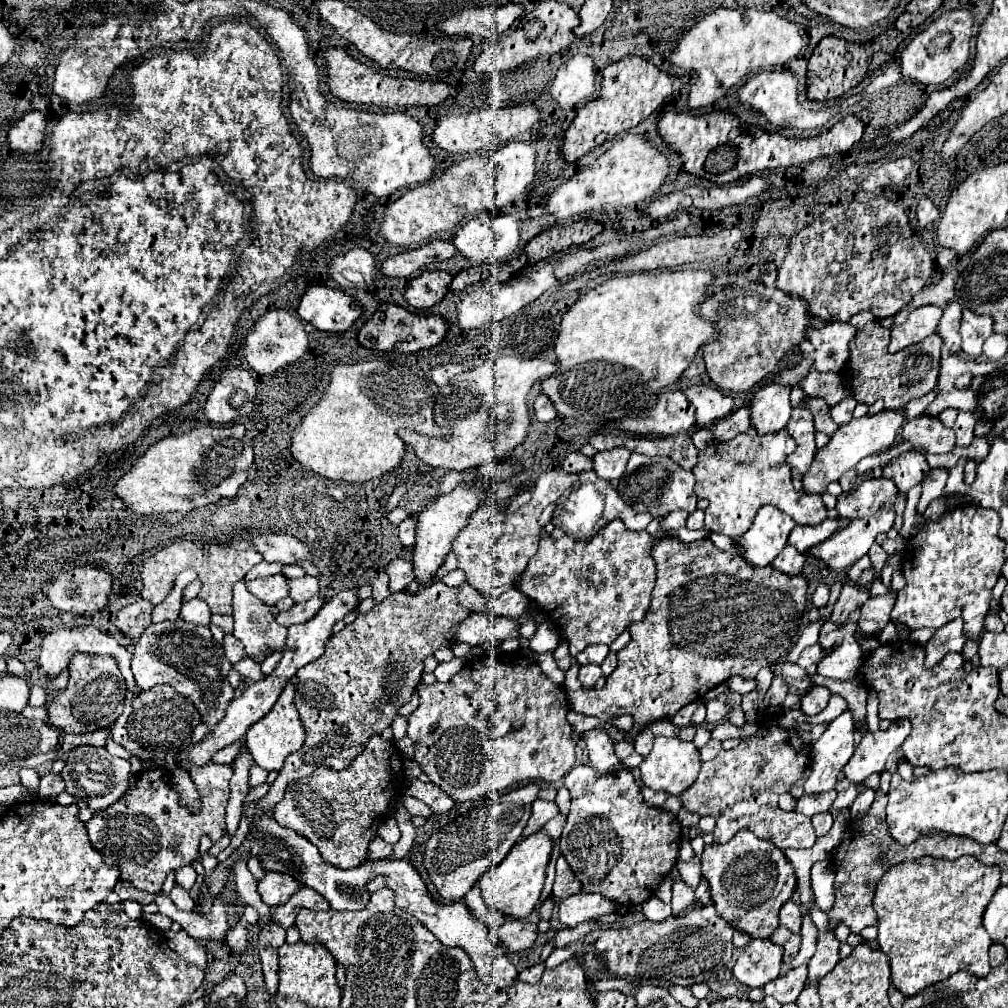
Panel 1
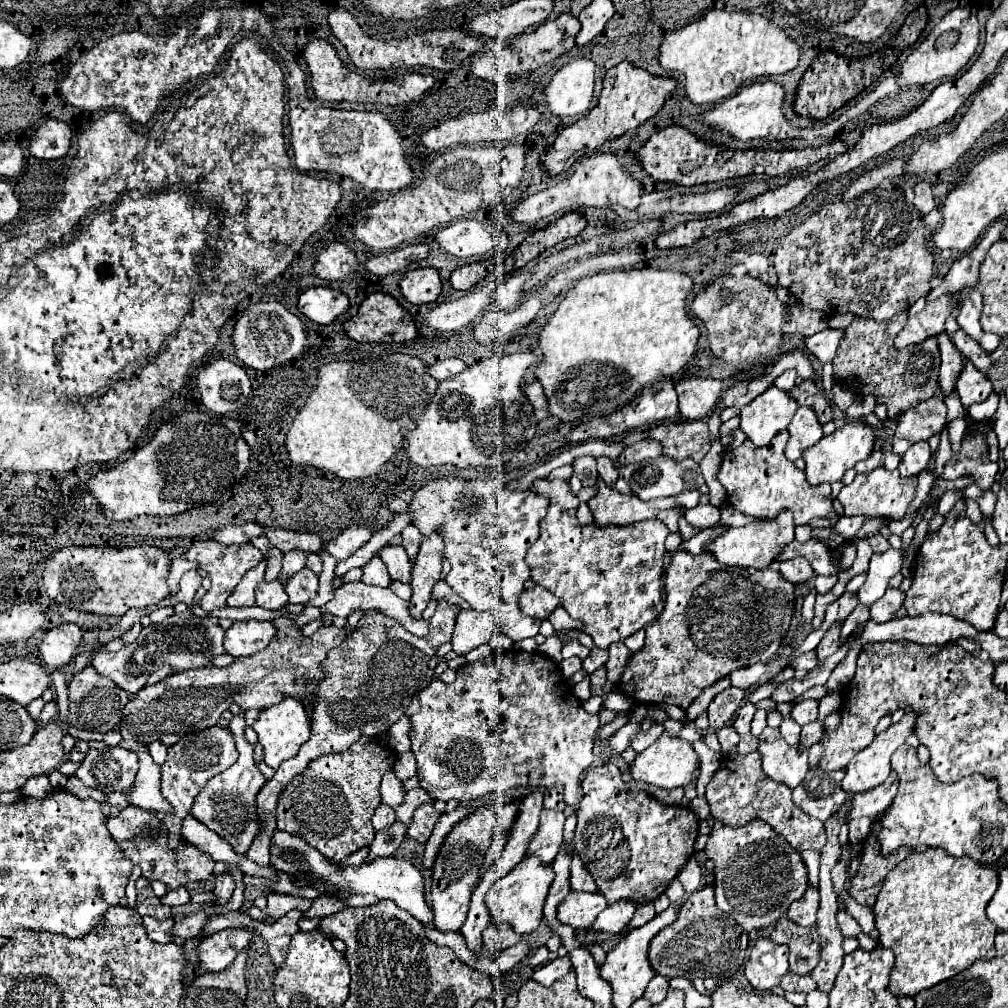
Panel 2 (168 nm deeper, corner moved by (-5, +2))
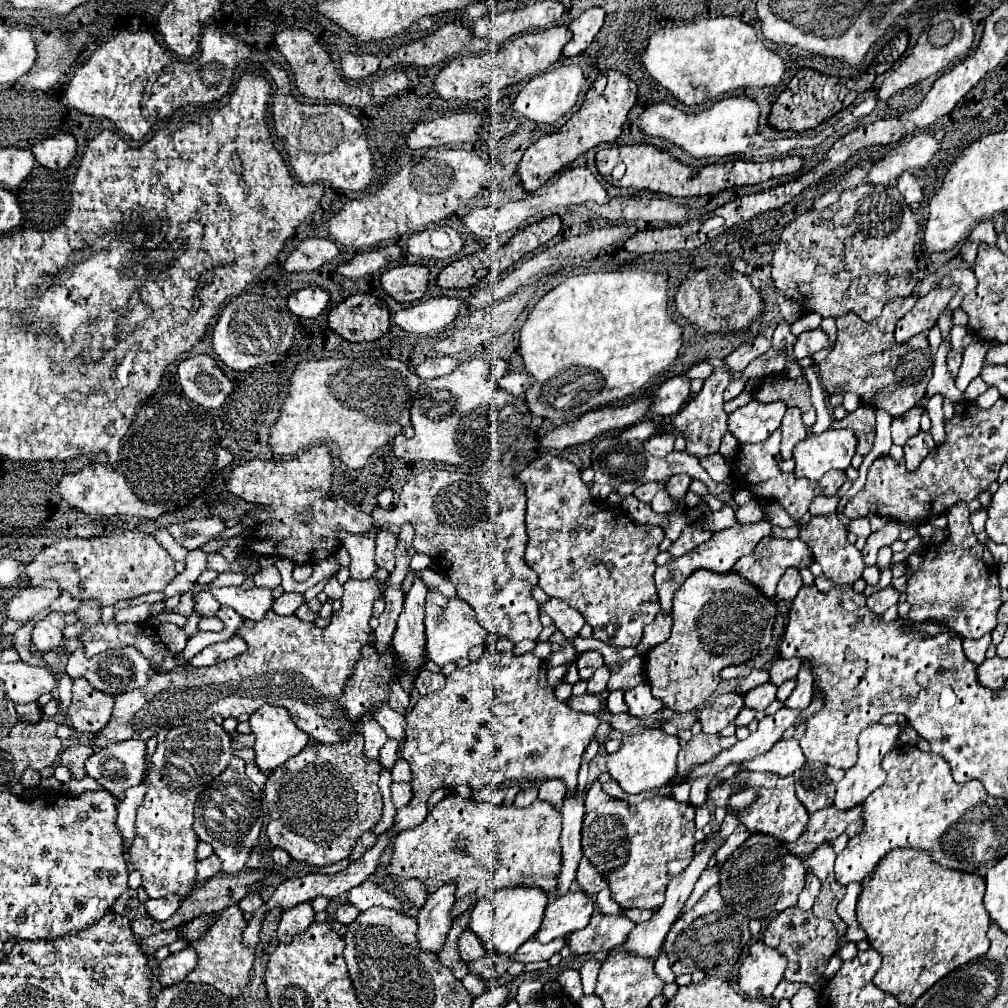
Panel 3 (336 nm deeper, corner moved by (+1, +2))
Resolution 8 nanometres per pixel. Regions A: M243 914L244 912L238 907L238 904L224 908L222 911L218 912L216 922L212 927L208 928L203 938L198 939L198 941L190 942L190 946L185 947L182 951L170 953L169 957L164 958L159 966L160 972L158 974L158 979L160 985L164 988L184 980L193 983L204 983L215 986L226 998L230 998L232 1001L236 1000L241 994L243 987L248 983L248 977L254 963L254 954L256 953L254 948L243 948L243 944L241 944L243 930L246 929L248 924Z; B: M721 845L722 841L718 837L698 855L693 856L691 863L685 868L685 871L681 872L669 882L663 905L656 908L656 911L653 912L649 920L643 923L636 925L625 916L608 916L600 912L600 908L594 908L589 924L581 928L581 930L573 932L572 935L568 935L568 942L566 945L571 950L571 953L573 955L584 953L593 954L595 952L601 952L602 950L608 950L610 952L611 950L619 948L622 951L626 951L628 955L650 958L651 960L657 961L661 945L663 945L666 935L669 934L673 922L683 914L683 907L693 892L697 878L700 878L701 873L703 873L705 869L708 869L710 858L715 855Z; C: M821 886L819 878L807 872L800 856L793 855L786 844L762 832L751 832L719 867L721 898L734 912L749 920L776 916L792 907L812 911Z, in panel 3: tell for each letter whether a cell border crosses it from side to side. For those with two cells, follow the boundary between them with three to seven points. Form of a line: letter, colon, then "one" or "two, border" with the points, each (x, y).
A: two, border (190, 946), (195, 949), (198, 958), (195, 968), (186, 979)
B: two, border (634, 924), (627, 936), (617, 947)
C: two, border (808, 873), (805, 876), (804, 886), (797, 895), (796, 906)

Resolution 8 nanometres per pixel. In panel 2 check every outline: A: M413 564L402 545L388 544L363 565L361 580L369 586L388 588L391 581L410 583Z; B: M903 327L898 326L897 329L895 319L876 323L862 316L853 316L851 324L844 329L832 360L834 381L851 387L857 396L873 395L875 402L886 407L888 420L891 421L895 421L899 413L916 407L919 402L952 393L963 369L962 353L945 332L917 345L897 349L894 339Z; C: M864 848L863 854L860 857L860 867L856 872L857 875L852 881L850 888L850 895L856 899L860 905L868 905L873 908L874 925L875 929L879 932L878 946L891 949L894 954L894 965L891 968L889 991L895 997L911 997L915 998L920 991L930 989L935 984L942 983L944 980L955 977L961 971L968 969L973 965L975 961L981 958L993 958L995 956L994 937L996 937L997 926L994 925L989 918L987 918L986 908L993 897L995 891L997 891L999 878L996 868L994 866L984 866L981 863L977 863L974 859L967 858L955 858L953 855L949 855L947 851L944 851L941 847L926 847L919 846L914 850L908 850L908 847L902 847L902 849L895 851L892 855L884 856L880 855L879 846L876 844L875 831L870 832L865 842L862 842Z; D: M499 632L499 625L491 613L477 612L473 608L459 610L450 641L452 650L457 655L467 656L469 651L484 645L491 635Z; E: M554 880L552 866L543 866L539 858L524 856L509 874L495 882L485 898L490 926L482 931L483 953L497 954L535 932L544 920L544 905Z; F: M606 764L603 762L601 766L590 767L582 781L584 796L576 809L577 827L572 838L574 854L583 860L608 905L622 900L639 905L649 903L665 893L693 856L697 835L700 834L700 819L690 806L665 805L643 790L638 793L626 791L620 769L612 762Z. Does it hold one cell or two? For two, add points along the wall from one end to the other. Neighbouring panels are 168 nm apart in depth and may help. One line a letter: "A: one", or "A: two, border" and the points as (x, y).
A: two, border (377, 556), (385, 567), (392, 579)
B: two, border (936, 335), (939, 352), (937, 379), (941, 394)
C: two, border (910, 850), (884, 876), (872, 906)
D: one
E: two, border (490, 926), (508, 925), (516, 933), (523, 936)
F: one

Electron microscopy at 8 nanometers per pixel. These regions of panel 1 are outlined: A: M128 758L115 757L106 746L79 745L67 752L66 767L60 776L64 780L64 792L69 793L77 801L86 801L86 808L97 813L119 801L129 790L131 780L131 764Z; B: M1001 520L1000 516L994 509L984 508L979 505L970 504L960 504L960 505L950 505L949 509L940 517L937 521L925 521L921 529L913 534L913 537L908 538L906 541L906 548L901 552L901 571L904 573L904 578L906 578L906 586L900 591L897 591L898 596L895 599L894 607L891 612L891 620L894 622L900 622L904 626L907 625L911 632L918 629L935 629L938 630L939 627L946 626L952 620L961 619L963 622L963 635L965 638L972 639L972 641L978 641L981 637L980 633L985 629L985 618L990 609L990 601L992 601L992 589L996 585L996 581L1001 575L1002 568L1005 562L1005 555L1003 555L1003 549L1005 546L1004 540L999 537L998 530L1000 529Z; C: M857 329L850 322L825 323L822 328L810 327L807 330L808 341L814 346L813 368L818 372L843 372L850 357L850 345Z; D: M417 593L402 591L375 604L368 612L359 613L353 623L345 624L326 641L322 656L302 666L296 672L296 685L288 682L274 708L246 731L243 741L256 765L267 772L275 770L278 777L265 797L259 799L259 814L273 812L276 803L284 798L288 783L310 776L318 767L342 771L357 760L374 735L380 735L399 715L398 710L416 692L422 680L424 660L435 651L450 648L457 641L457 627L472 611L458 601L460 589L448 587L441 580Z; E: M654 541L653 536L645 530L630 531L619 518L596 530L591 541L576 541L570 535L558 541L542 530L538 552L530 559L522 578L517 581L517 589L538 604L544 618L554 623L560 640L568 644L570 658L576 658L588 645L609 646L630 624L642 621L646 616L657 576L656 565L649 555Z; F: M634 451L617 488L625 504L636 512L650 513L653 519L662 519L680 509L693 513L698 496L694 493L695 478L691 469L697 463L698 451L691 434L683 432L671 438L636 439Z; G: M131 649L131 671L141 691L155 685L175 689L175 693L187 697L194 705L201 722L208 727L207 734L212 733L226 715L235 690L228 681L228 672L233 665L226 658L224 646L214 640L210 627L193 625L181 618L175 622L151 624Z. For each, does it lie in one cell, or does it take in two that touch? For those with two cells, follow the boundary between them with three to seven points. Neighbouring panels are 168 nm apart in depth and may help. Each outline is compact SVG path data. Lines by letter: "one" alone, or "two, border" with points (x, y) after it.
A: one
B: one
C: one
D: two, border (295, 686), (293, 702), (305, 730), (305, 738), (301, 746), (285, 759), (279, 772)
E: one
F: two, border (635, 452), (649, 456), (666, 455), (690, 470)
G: one

